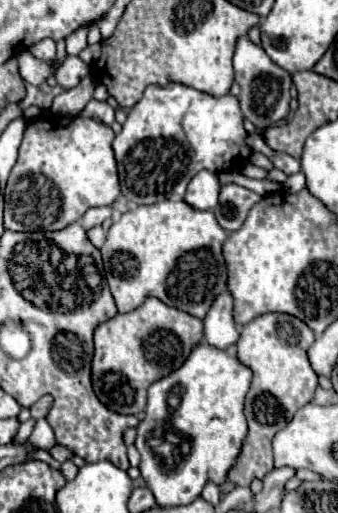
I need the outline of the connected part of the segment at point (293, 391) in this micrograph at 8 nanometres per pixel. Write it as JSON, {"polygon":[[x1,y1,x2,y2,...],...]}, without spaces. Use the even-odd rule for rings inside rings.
{"polygon":[[264,314,246,324,236,342,238,360,252,370,252,384,246,394,244,414,248,420,248,436,242,446,238,464,230,470,228,480,238,486,250,486,254,478,264,480,272,466,270,442,294,416,294,412,314,398,318,376,310,368,306,350,314,342,314,332,290,314]]}

